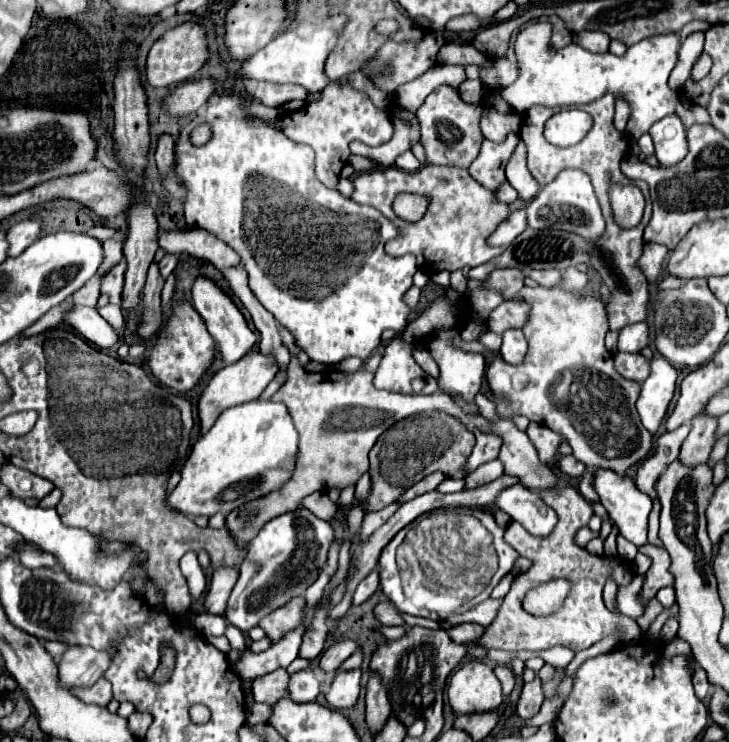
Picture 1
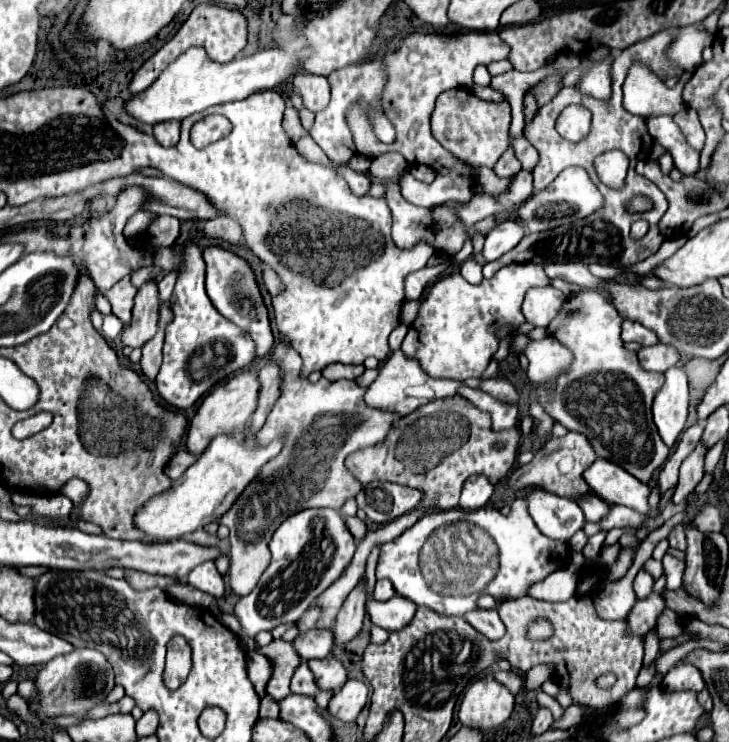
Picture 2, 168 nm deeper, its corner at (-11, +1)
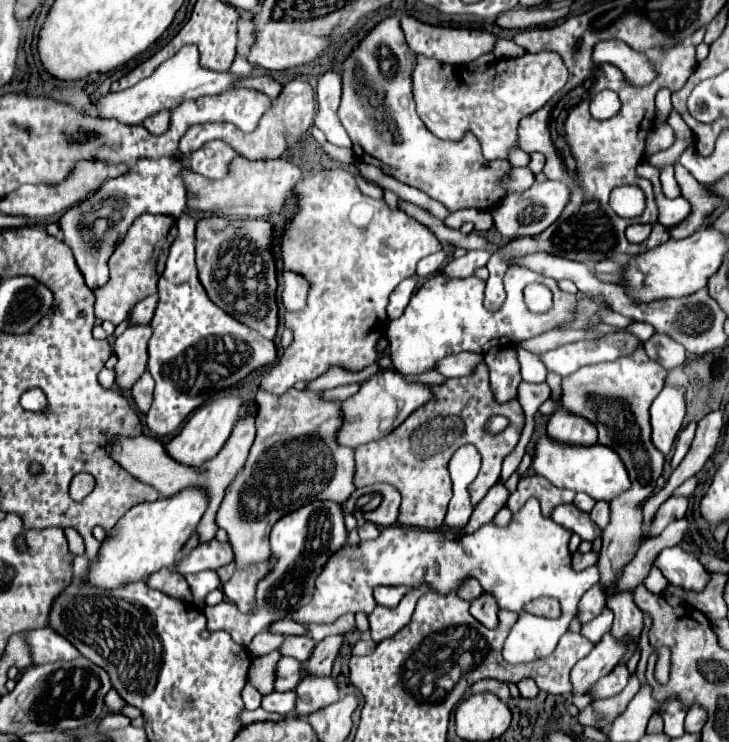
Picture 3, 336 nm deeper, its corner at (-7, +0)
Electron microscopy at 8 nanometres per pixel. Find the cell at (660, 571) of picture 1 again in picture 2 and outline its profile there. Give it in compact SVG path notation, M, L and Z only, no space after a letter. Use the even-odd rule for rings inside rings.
M664 590L662 592L650 592L646 598L638 600L632 608L632 612L628 614L628 622L630 622L630 630L634 634L644 636L650 628L656 626L658 616L662 614L662 610L666 608L664 602Z

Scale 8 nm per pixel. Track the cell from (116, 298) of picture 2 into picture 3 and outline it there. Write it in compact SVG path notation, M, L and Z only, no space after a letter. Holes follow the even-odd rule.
M140 215L128 229L124 241L116 247L110 257L110 279L104 287L94 289L96 295L96 317L120 325L130 309L144 297L158 291L158 279L164 273L170 243L176 239L176 219L168 215Z

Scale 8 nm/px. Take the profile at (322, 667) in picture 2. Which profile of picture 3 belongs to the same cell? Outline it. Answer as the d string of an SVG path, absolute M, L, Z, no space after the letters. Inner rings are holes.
M304 677L296 687L296 717L308 717L340 699L338 685L332 677Z

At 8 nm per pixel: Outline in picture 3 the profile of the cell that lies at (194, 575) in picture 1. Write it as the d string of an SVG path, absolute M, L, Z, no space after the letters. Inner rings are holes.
M202 571L196 575L188 575L186 577L188 585L190 585L190 593L196 605L204 607L204 597L220 587L220 577L216 575L216 571Z

